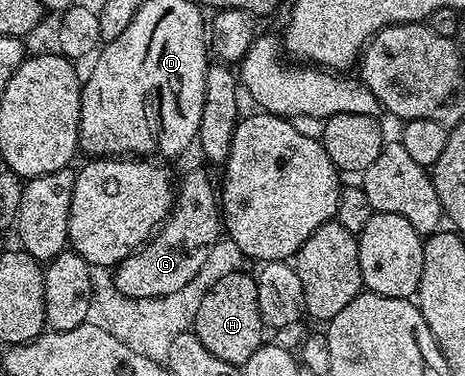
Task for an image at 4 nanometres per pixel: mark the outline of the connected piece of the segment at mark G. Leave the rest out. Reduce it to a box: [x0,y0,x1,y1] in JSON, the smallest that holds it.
[113,168,223,299]

